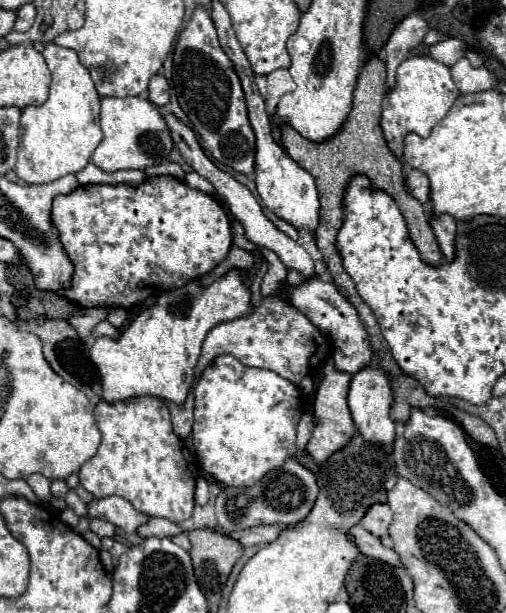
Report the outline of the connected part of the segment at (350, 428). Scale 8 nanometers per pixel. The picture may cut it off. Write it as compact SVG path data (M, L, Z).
M328 358L322 364L322 380L316 392L316 400L314 400L314 432L310 436L310 442L306 444L306 452L316 460L316 462L324 462L332 452L344 448L348 444L348 440L356 434L356 426L350 418L350 410L348 410L348 386L350 386L350 374L340 372L334 368L332 358Z

